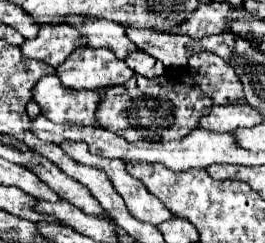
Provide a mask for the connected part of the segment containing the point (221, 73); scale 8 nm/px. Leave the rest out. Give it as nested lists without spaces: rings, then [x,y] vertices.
[[[205,50],[191,54],[189,72],[215,104],[233,104],[243,98],[243,86],[235,70],[217,54]]]

